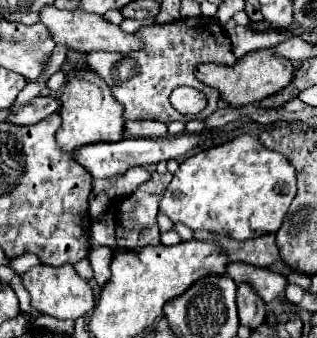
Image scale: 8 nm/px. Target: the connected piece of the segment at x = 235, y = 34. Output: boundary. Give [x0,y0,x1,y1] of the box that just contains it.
[224,20,291,58]

